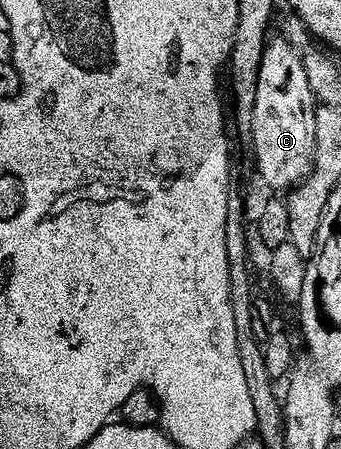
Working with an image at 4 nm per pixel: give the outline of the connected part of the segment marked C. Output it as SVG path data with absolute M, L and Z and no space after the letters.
M276 37L266 42L264 59L260 67L260 83L256 93L256 111L252 117L252 131L249 136L254 140L254 157L258 160L258 173L262 176L263 183L270 189L293 191L314 169L316 115L320 105L312 91L312 83L308 83L308 71L302 61L300 49L290 41Z

